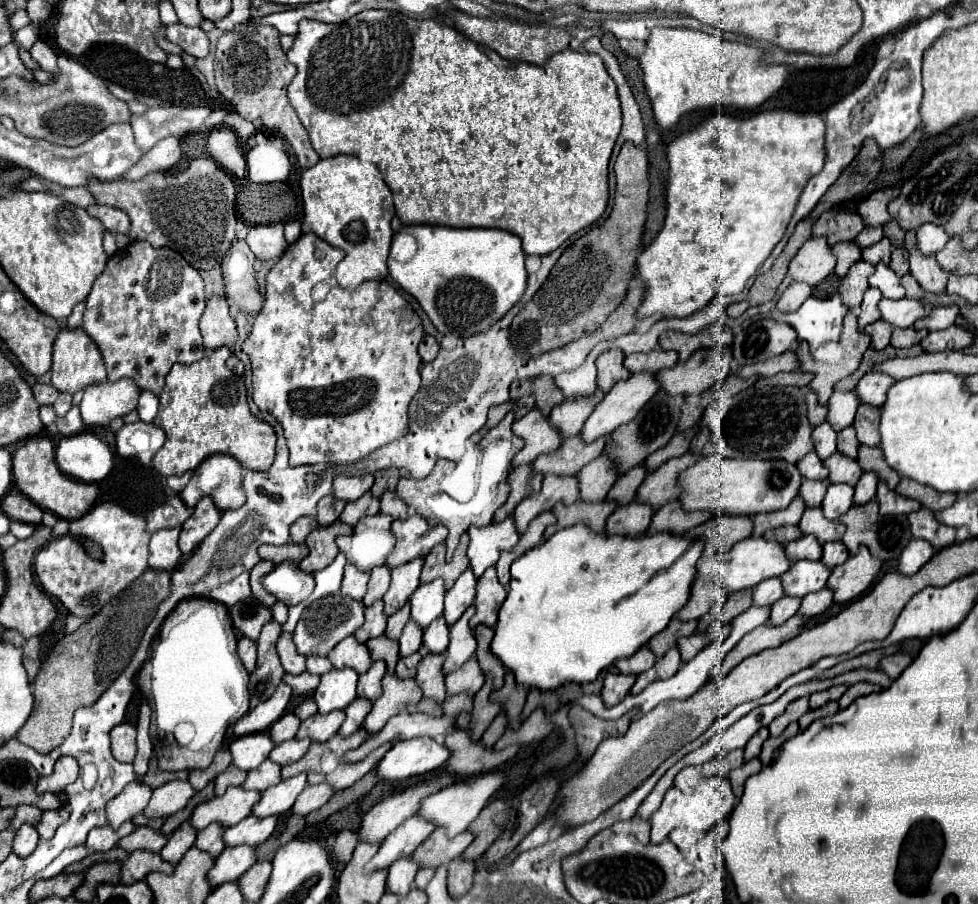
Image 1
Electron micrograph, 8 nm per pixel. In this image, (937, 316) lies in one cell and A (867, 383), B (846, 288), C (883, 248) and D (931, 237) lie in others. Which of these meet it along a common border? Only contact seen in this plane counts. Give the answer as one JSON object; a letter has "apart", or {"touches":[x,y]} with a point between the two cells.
{"A":"apart","B":"apart","C":"apart","D":"apart"}

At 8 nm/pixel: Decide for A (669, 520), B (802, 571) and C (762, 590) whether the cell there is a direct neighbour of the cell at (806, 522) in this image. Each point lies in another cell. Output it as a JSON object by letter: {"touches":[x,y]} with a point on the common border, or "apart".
{"A":"apart","B":"apart","C":"apart"}

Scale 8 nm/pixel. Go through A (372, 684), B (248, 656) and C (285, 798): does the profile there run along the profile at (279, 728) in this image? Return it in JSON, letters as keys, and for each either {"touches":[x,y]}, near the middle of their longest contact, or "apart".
{"A":"apart","B":"apart","C":"apart"}

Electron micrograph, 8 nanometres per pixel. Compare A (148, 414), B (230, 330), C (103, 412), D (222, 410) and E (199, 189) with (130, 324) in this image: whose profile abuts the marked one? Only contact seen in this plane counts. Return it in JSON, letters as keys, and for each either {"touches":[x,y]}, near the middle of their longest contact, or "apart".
{"A":{"touches":[150,391]},"B":{"touches":[199,325]},"C":{"touches":[128,377]},"D":{"touches":[179,362]},"E":{"touches":[171,248]}}

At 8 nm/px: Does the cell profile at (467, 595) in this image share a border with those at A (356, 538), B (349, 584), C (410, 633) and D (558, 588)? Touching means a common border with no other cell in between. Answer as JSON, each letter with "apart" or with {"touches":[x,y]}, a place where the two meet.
{"A":"apart","B":"apart","C":"apart","D":"apart"}

